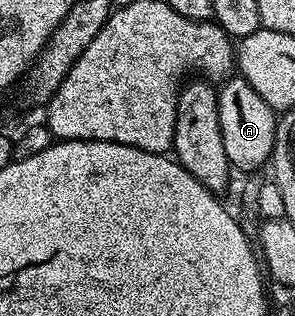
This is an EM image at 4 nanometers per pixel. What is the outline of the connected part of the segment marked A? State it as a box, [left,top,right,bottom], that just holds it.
[217,75,278,175]

